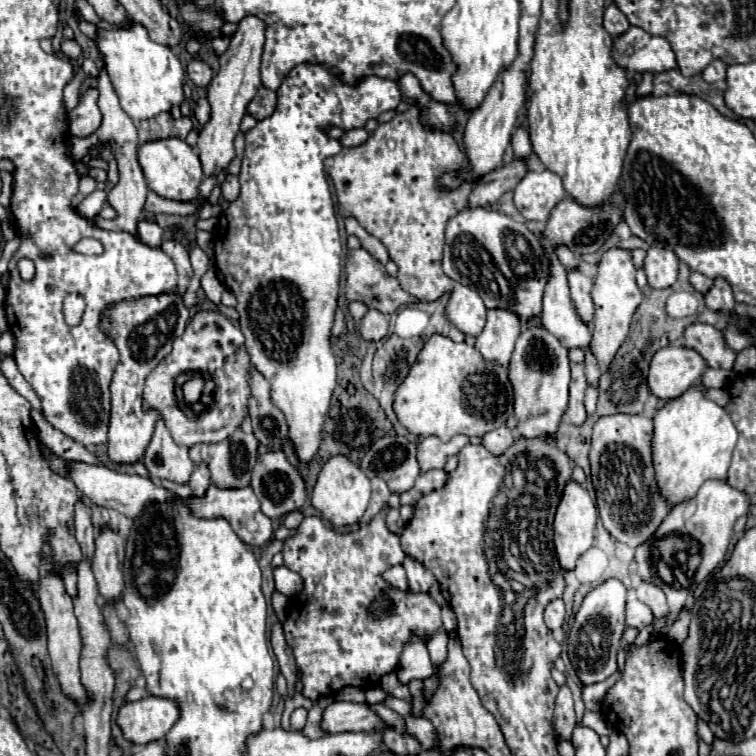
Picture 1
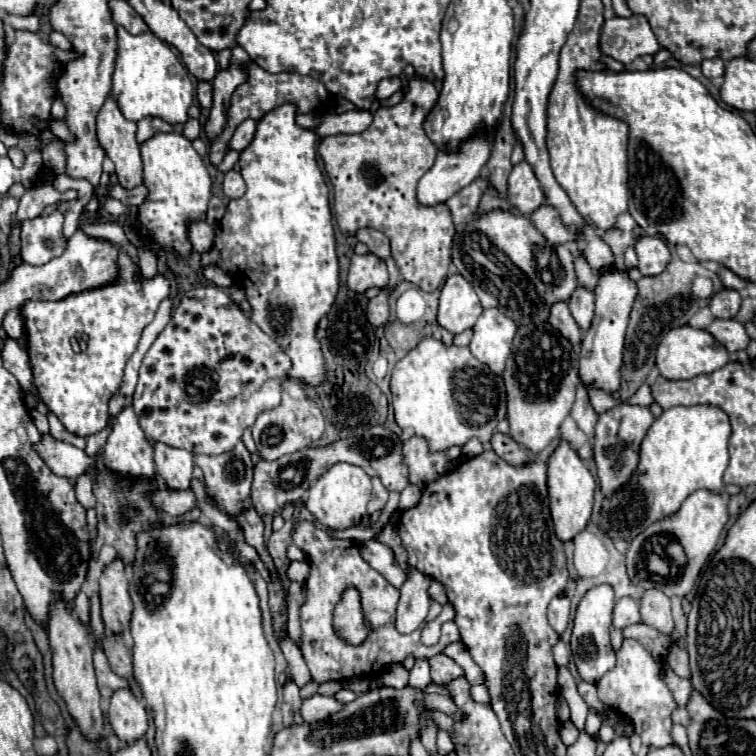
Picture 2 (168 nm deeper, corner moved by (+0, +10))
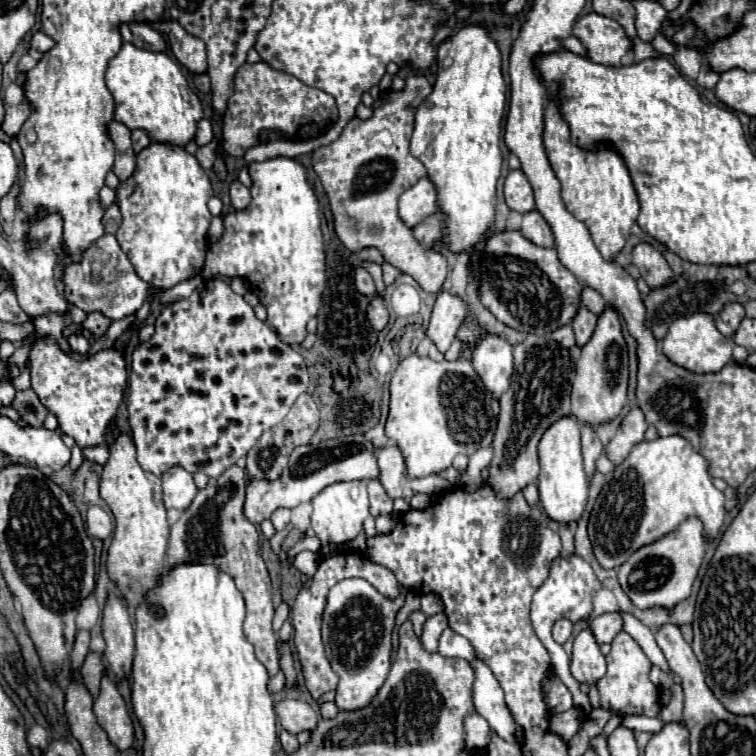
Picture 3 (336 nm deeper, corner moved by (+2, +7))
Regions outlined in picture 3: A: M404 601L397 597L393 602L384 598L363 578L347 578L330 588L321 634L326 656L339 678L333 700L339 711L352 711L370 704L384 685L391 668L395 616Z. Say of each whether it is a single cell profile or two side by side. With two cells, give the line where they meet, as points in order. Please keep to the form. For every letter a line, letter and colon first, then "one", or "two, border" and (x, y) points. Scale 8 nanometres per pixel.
A: one

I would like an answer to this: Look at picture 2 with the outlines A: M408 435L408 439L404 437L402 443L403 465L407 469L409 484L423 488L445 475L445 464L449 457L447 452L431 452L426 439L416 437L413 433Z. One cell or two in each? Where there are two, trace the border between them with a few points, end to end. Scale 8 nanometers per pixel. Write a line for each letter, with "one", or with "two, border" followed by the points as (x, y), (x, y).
A: one

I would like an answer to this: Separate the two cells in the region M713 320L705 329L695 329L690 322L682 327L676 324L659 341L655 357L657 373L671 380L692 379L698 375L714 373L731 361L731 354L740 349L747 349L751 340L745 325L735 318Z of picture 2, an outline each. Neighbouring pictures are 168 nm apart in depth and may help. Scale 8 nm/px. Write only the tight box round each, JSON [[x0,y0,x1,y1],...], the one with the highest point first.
[[705,318,751,354],[655,324,731,380]]

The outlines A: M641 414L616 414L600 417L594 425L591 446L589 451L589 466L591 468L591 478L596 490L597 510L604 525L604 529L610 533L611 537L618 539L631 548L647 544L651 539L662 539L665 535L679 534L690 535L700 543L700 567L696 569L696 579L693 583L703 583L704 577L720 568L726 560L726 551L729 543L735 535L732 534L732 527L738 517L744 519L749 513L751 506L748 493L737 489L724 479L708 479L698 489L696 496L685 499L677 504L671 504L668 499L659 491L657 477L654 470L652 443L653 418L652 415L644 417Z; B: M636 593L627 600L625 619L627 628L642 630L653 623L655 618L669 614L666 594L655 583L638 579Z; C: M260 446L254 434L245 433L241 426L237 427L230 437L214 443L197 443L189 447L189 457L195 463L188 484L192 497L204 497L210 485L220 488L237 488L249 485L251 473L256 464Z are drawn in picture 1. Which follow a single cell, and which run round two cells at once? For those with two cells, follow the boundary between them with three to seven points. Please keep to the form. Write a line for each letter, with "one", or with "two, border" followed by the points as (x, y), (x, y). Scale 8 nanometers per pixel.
A: two, border (673, 504), (655, 530), (653, 537)
B: two, border (633, 596), (643, 602), (655, 617)
C: two, border (195, 464), (202, 461), (207, 464), (213, 484)

